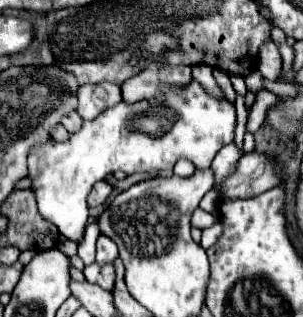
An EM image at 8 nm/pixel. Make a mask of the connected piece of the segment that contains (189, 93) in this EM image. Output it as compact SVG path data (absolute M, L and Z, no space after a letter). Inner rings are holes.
M193 79L185 87L161 83L161 95L169 101L169 107L157 105L155 99L137 103L121 101L93 121L83 121L81 129L69 135L69 141L55 143L47 139L31 147L29 179L33 181L31 191L35 193L39 213L45 221L57 225L67 239L81 239L89 217L87 195L93 185L107 179L107 175L115 171L133 175L151 169L173 169L179 157L191 159L195 167L207 167L217 151L233 141L235 105L207 93L199 81ZM151 121L153 133L143 127L143 123L149 125Z

